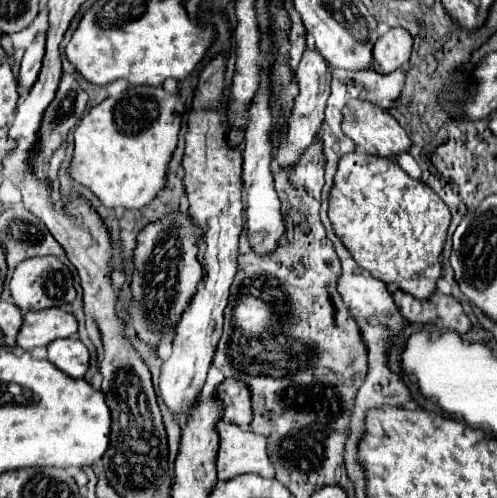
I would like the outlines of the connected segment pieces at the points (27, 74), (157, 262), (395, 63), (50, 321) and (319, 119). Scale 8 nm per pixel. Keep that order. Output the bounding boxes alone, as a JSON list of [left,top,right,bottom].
[[19,33,45,89],[131,209,201,349],[373,27,413,73],[17,307,77,351],[275,51,331,167]]

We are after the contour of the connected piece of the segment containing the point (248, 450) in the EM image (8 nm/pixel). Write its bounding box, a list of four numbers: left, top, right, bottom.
[217,419,275,481]

